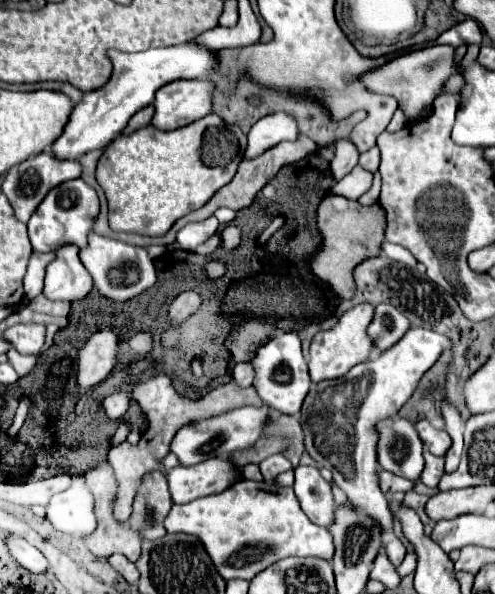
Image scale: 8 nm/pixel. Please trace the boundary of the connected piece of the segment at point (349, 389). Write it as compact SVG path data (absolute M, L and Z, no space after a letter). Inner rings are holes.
M411 327L399 343L383 351L377 359L355 365L339 379L313 383L301 409L301 427L305 451L333 473L337 485L345 491L355 509L377 519L383 529L391 529L393 517L389 499L381 493L377 481L377 433L375 423L393 417L415 393L425 371L437 361L449 339L421 327Z

